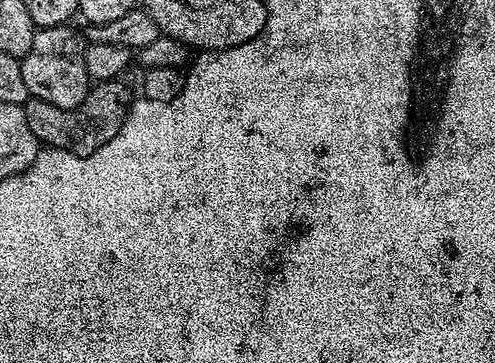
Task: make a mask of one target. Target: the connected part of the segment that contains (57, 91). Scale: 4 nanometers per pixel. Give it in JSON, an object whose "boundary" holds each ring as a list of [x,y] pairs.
{"boundary":[[[70,25],[37,28],[32,41],[32,49],[28,49],[26,56],[20,61],[24,73],[24,85],[28,85],[30,96],[40,101],[48,101],[48,105],[56,105],[60,109],[79,107],[92,86],[88,64],[85,60],[87,40],[81,30],[73,31],[72,28],[73,26]]]}

